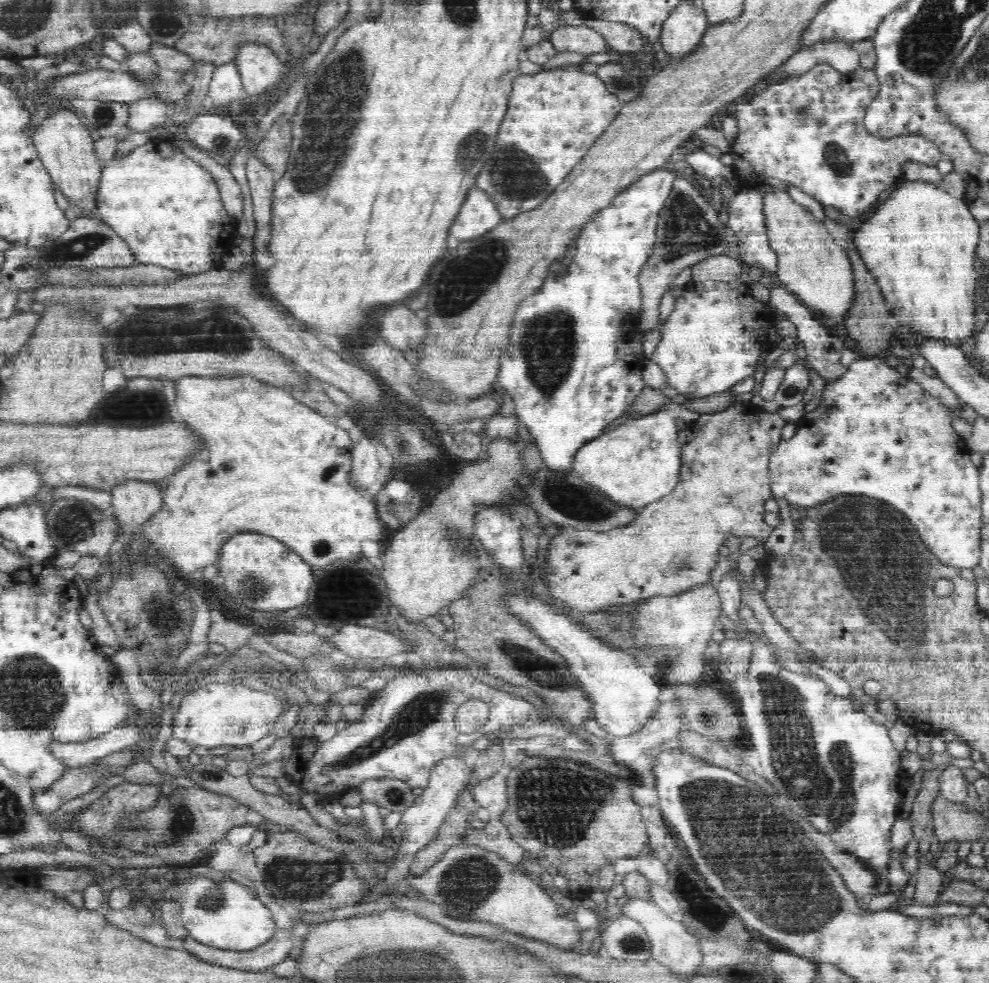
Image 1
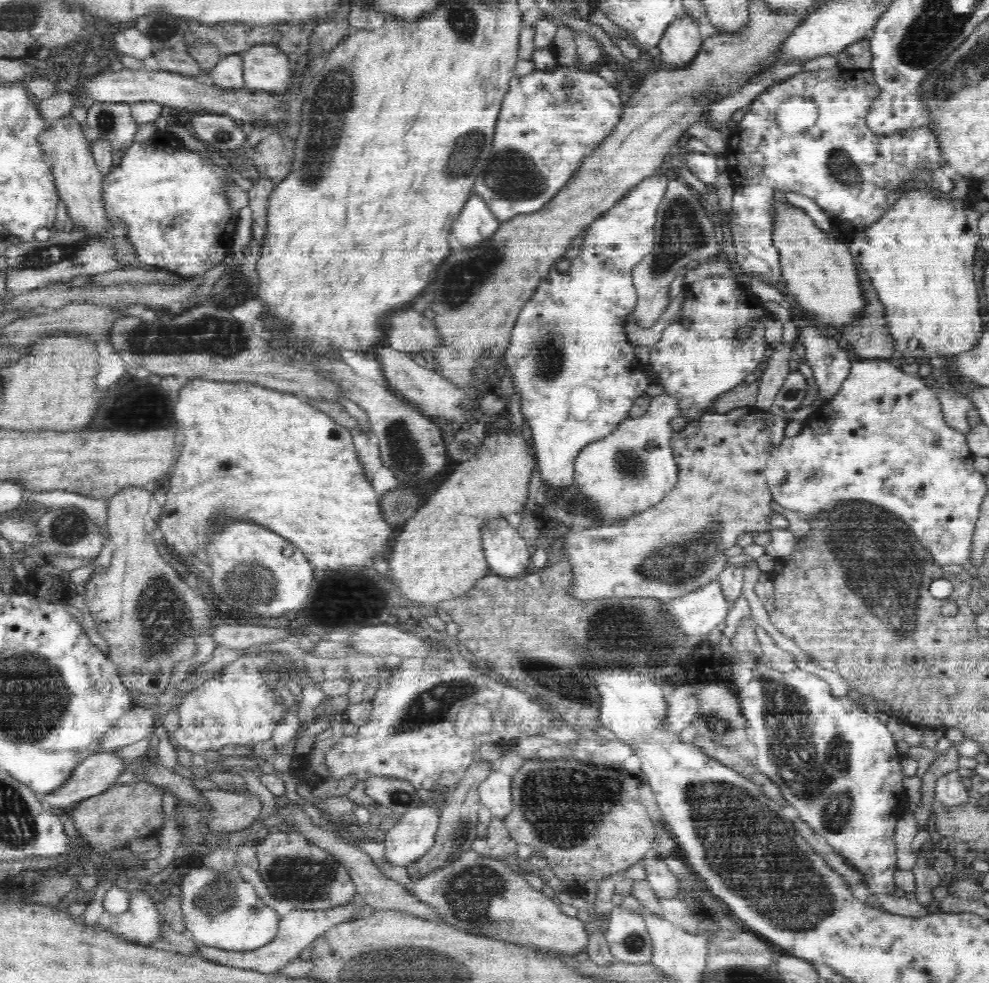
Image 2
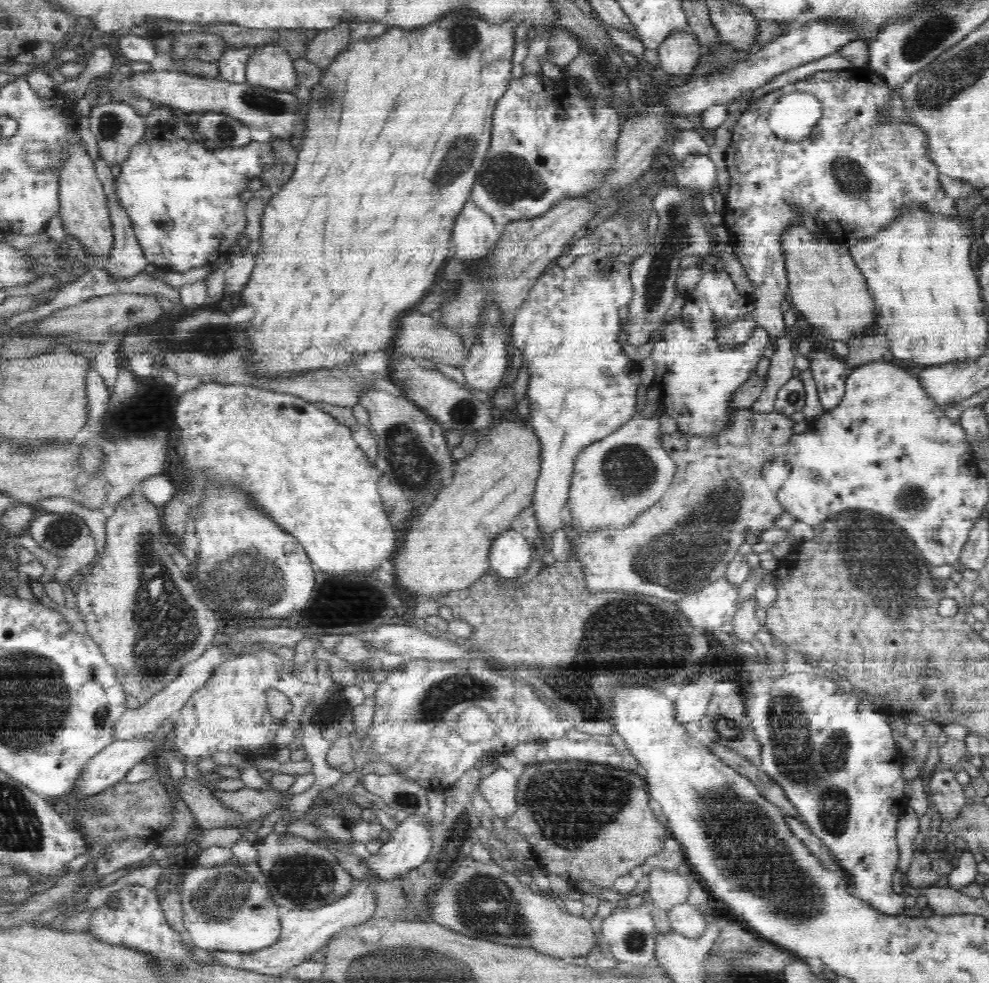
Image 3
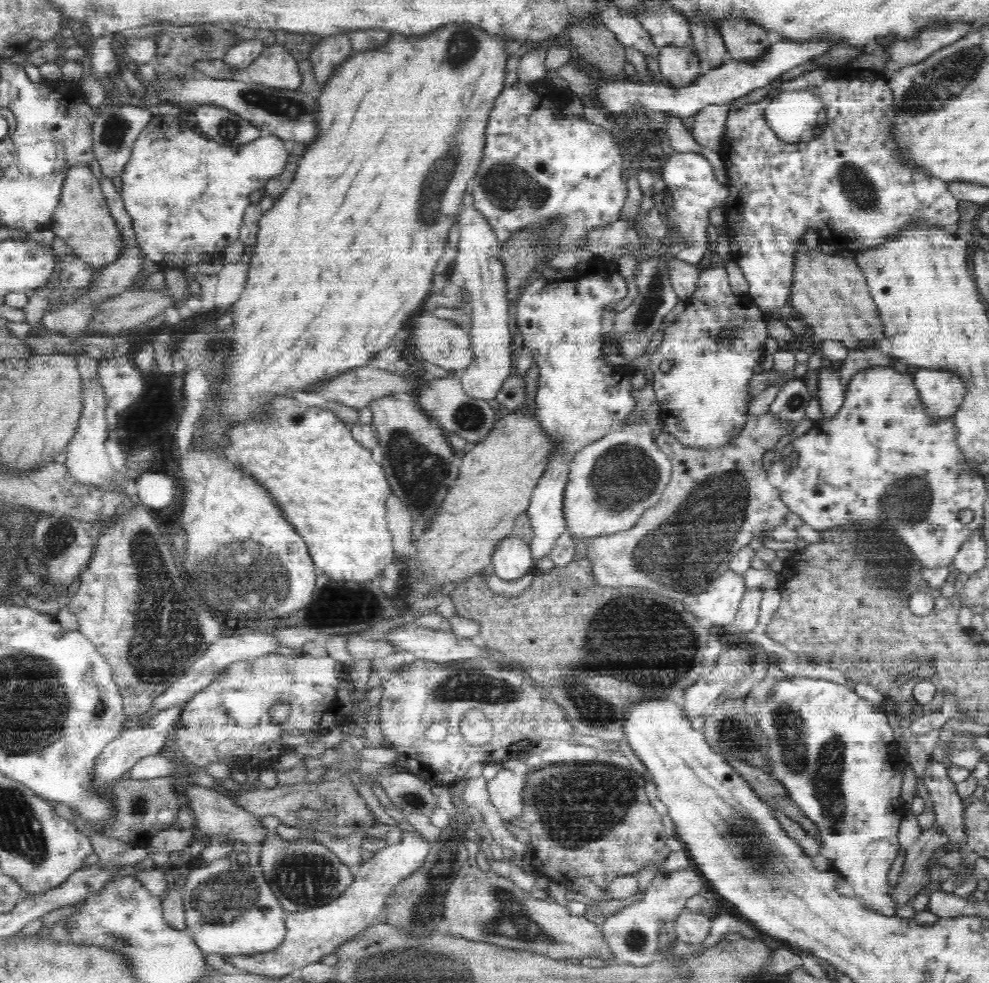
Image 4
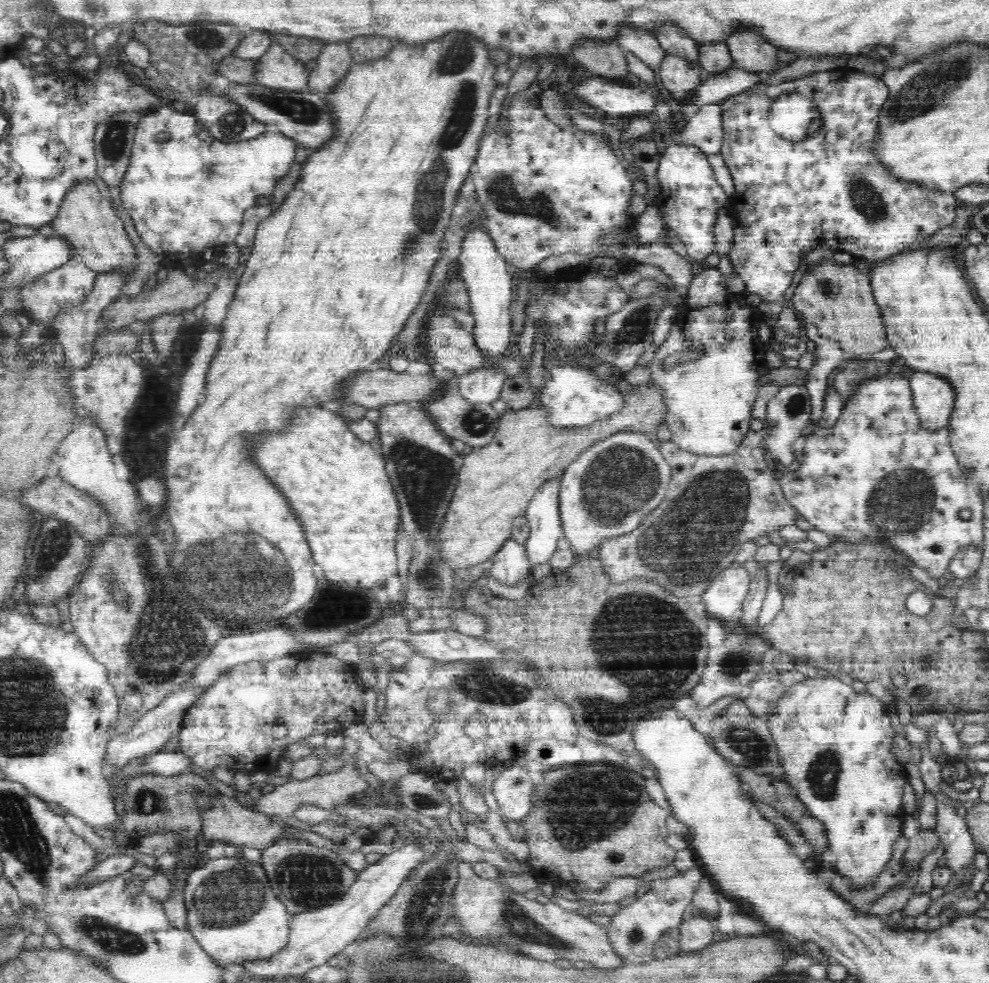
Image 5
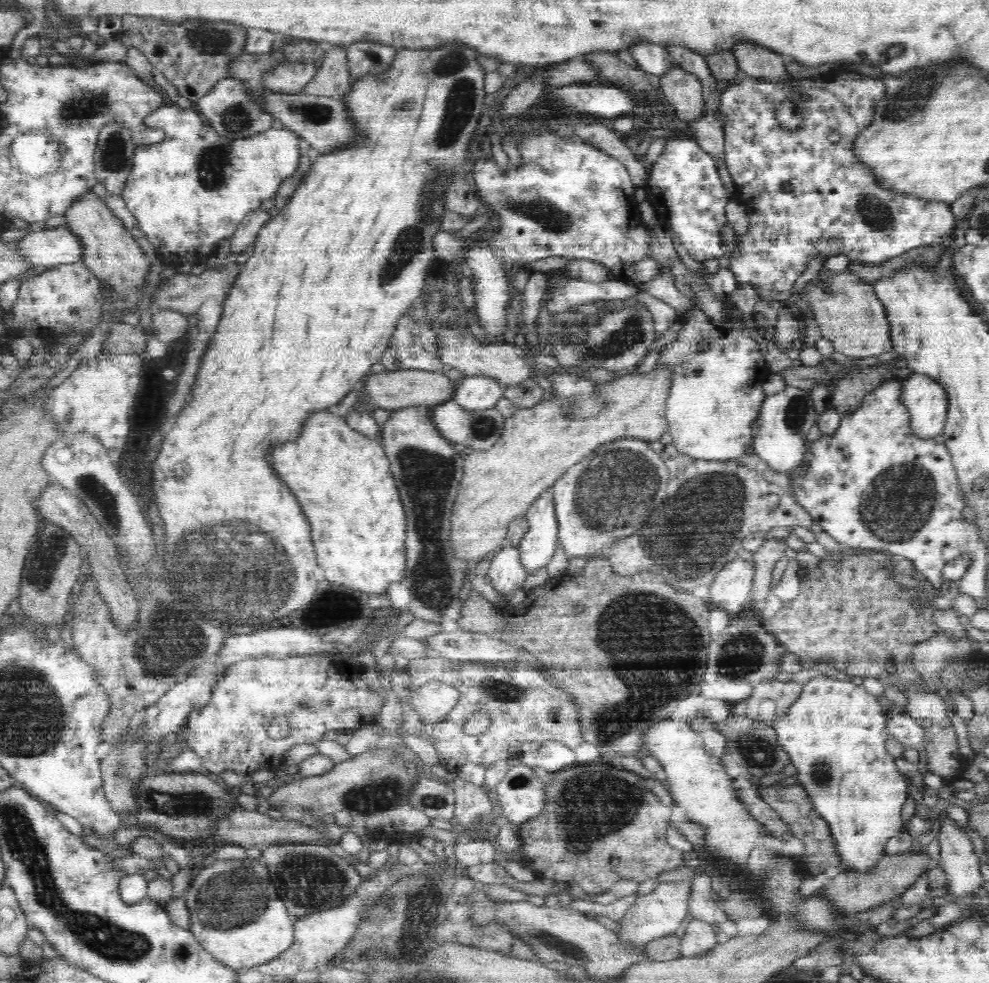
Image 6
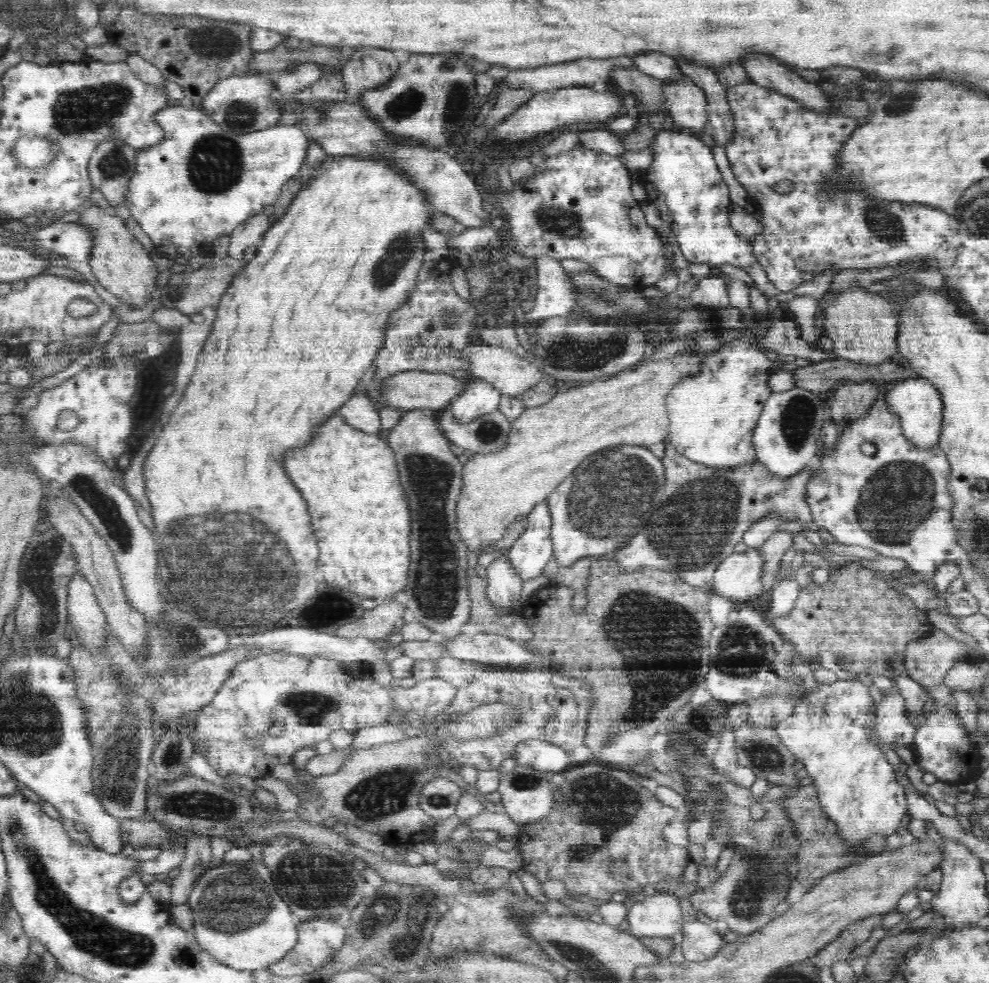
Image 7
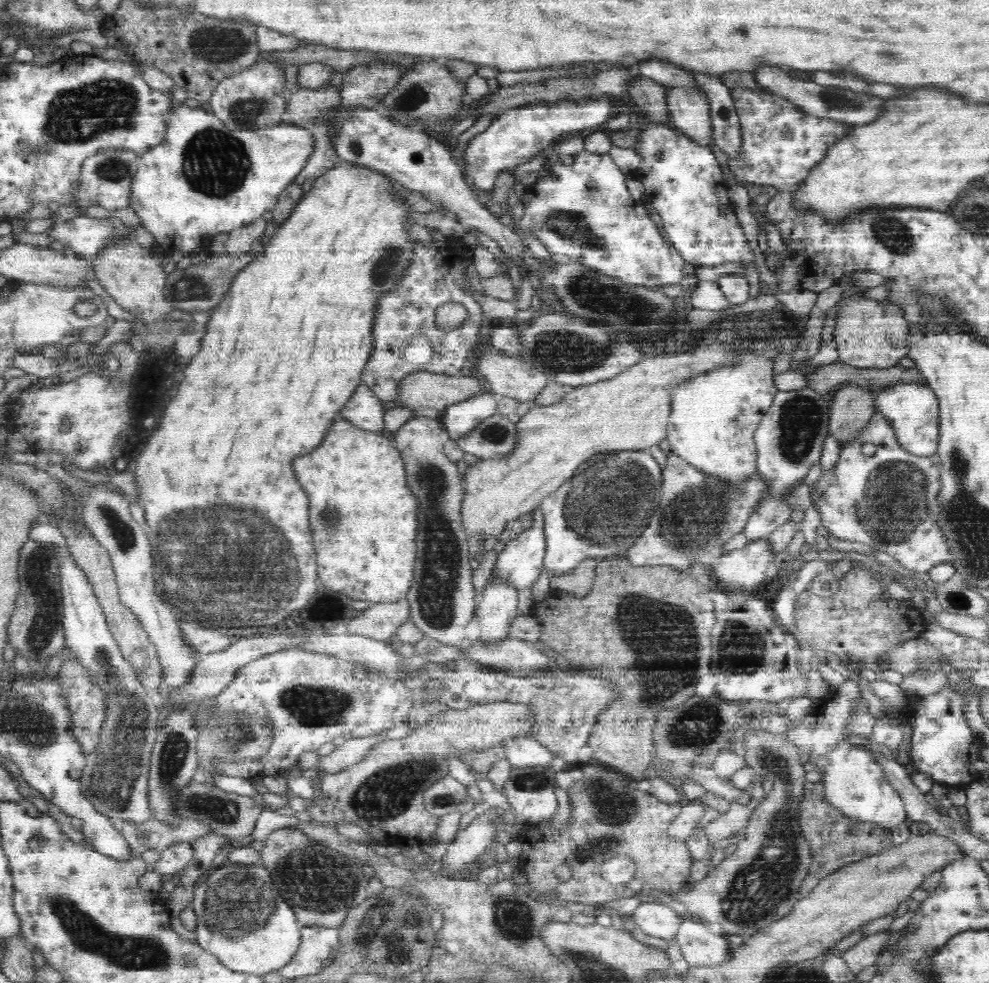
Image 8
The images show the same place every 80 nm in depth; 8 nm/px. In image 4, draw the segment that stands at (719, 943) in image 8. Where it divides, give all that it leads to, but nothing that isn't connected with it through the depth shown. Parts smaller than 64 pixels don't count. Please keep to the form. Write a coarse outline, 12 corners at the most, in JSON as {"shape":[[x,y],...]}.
{"shape":[[685,909],[674,922],[678,942],[693,947],[710,936],[709,914]]}

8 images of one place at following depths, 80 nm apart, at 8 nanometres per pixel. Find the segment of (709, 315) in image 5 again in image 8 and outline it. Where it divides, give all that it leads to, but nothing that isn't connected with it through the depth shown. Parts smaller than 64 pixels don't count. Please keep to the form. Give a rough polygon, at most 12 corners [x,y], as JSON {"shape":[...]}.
{"shape":[[744,358],[673,390],[673,453],[744,496],[779,391]]}

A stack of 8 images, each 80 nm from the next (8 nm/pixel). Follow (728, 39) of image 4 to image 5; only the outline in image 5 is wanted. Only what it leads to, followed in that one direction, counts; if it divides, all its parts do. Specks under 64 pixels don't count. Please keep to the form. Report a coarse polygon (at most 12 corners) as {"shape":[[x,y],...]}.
{"shape":[[734,32],[726,45],[735,66],[764,78],[782,66],[779,50]]}

